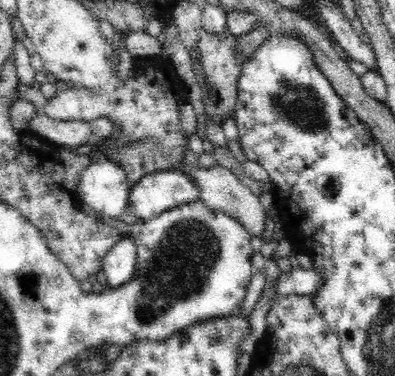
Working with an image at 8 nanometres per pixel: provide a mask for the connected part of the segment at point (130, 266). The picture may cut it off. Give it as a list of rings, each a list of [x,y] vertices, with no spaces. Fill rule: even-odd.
[[[134,237],[121,238],[106,253],[103,260],[104,274],[110,287],[118,288],[132,280],[137,269],[137,248]]]

